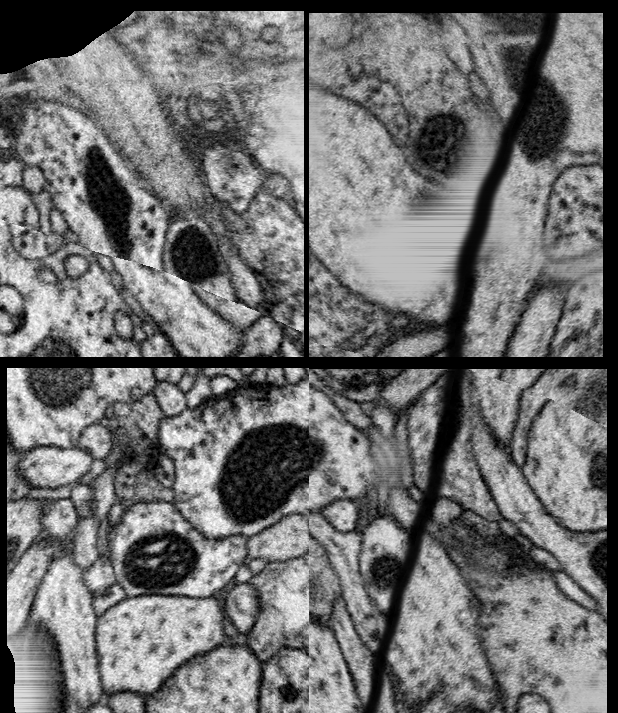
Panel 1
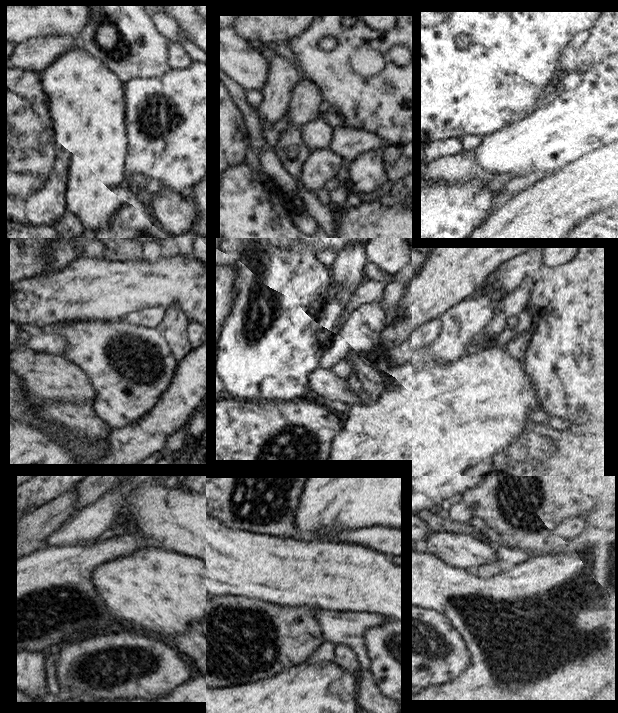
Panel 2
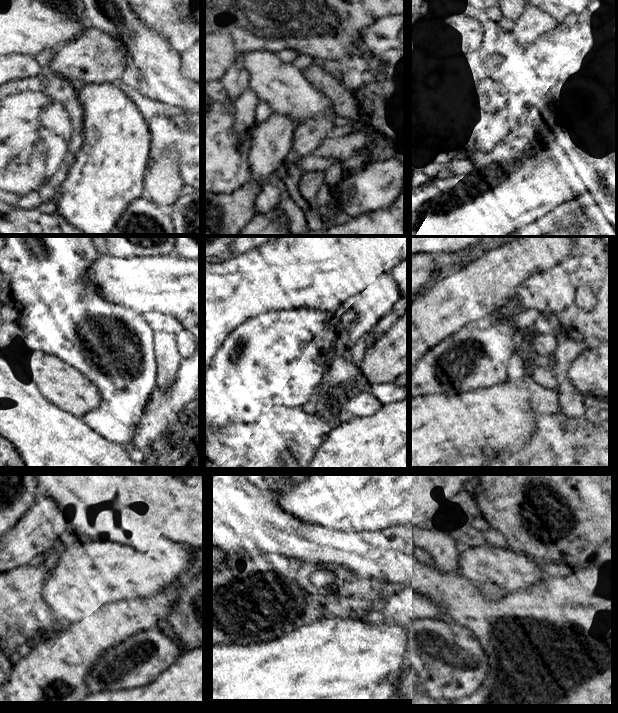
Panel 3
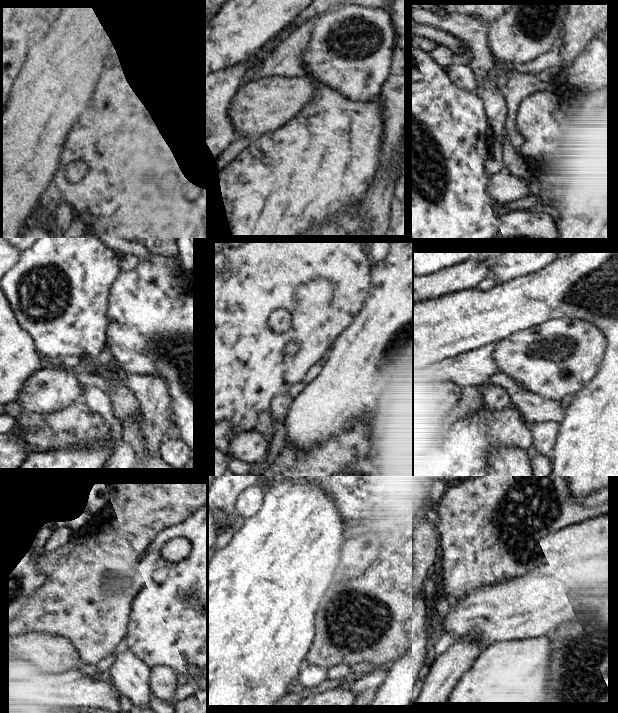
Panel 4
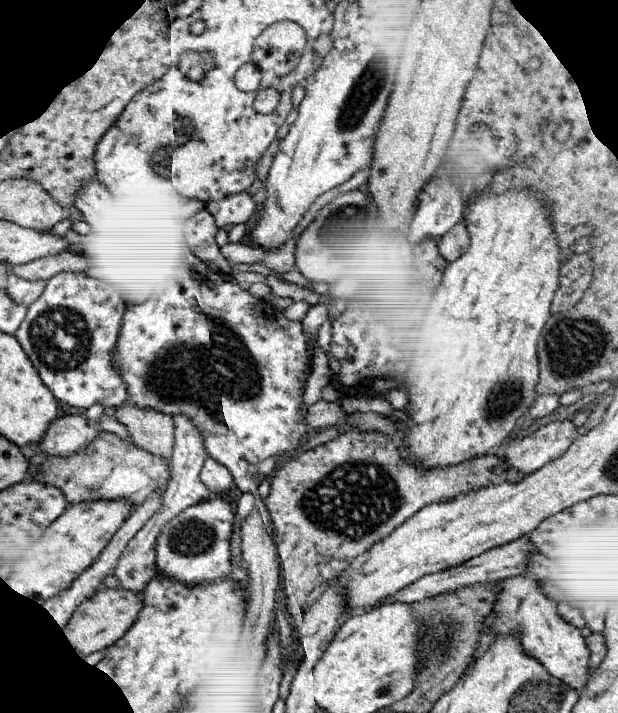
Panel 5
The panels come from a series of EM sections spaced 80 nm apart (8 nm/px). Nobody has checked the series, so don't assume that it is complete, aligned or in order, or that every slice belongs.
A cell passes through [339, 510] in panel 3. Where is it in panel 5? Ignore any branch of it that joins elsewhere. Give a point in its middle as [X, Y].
[474, 373]

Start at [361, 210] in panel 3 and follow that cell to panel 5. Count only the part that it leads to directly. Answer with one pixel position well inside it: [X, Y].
[232, 210]

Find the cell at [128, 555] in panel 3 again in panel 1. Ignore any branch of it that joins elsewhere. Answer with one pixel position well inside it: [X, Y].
[572, 467]

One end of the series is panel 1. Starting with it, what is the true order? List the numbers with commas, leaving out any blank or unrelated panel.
1, 5, 4, 2, 3

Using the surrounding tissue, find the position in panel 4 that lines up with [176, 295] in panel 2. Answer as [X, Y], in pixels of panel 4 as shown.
[135, 435]

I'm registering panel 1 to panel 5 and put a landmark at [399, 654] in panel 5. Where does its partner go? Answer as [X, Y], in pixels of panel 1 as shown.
[577, 451]

